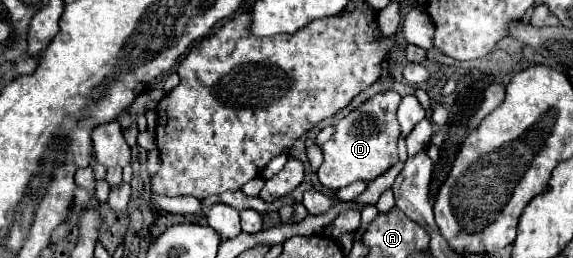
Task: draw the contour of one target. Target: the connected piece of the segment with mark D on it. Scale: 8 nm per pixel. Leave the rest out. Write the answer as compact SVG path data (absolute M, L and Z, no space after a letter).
M381 91L367 99L363 105L353 109L335 125L333 137L323 145L323 165L317 171L319 183L327 189L339 191L355 181L373 181L383 175L391 165L399 161L397 139L399 123L395 111L399 107L401 95L395 91Z

